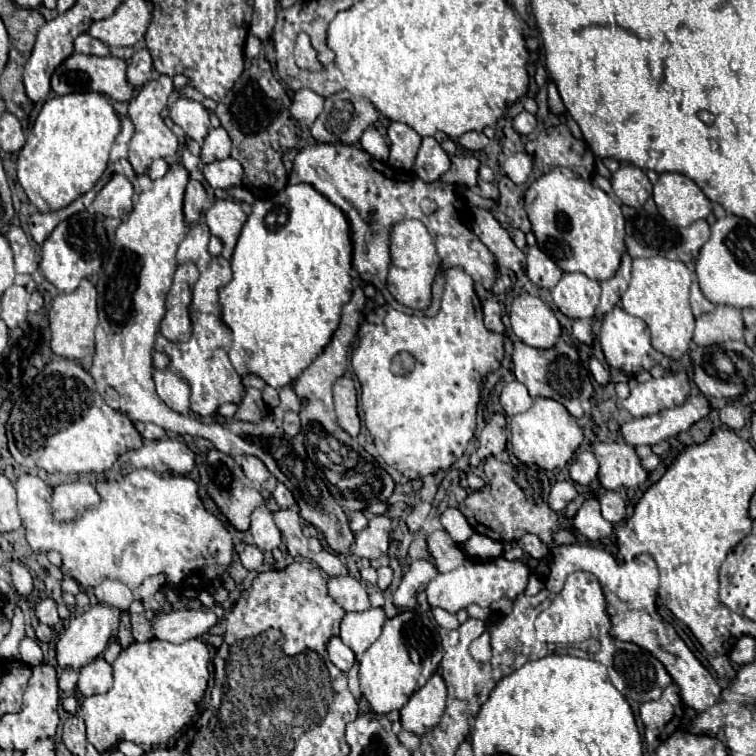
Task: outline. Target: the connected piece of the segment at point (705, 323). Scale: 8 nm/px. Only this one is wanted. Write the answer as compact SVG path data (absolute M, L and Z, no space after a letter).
M718 305L714 311L704 313L696 319L694 343L700 347L742 339L744 339L744 321L740 309Z

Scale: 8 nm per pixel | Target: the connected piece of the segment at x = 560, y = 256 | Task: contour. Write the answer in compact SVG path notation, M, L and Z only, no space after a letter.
M554 167L542 177L538 177L530 189L526 191L526 213L532 223L532 231L536 235L538 247L562 269L568 273L584 273L588 279L608 281L616 275L622 255L626 253L626 227L624 215L618 201L614 201L608 193L592 183L584 181L580 175L572 173L566 167Z

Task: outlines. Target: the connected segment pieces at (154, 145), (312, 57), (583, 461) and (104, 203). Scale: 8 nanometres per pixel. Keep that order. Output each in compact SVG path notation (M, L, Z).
M160 75L160 79L156 81L148 81L144 87L140 87L140 91L136 93L136 97L130 101L128 105L128 117L134 123L134 137L130 141L130 153L128 153L128 161L132 163L136 175L146 173L146 169L150 167L150 163L154 159L164 159L164 157L172 157L178 151L178 139L176 135L164 125L160 111L166 107L170 93L174 91L172 85L172 77L168 75Z
M300 33L298 39L296 39L294 59L296 59L296 65L300 69L316 71L316 73L320 73L324 69L324 65L318 59L318 51L312 47L312 41L310 41L310 37L306 33Z
M580 451L576 453L572 465L570 465L570 477L572 481L576 481L582 487L592 487L598 483L598 461L594 457L594 453L590 451Z
M114 173L108 183L96 193L92 207L96 213L102 213L104 217L124 217L128 211L132 211L132 183L124 177Z

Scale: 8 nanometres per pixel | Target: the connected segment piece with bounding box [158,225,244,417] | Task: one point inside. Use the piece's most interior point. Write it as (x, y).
(203, 363)

